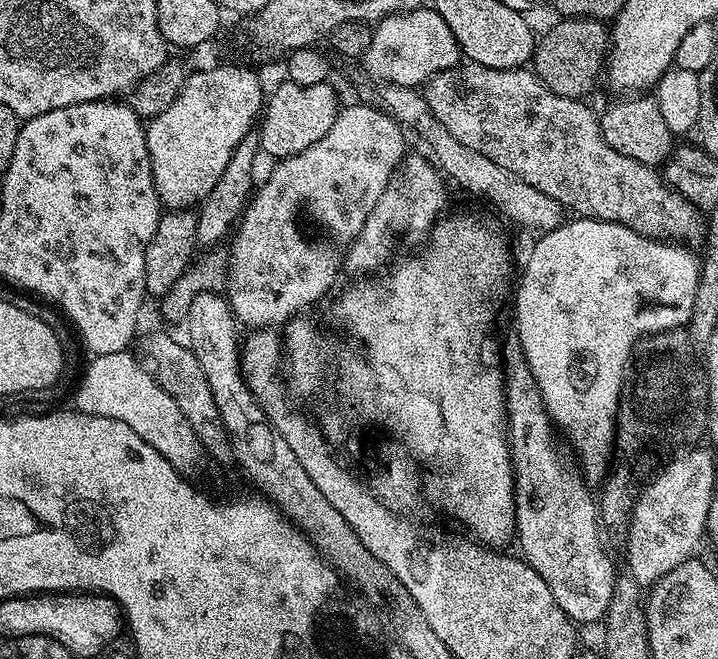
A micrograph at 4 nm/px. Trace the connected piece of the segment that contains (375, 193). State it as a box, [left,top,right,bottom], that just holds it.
[226,103,406,330]

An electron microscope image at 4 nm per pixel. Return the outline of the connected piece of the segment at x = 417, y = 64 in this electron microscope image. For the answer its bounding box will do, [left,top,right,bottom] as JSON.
[362,6,462,88]

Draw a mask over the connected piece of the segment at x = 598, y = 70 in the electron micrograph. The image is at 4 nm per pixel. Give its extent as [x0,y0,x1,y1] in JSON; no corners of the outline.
[530,18,610,100]

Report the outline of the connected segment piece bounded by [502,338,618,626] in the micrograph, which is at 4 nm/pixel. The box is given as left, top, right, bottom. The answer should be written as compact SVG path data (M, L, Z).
M515 338L509 340L509 344L504 348L502 371L504 401L508 411L508 444L512 447L512 477L516 507L514 536L517 541L520 539L520 548L524 551L521 552L523 560L531 568L538 570L538 574L542 574L542 582L550 586L554 602L562 606L568 619L580 626L592 624L595 620L600 622L605 619L608 612L618 575L615 566L608 561L608 552L600 541L602 525L598 519L598 500L594 492L592 494L588 489L591 488L589 481L578 471L577 465L570 459L565 445L554 431L552 419L548 416L546 406L542 402L542 394L538 390L538 382L534 382L534 374L530 374L530 366L524 360L520 341Z

